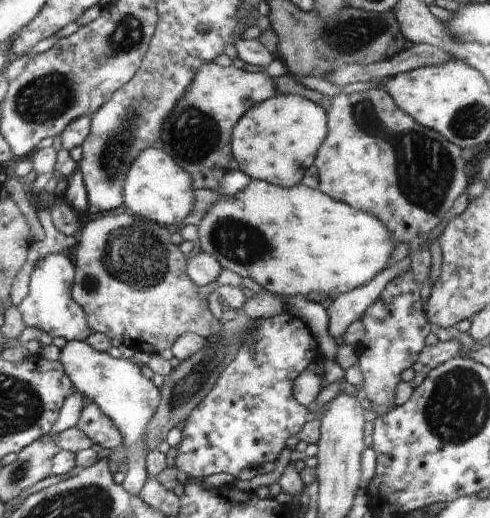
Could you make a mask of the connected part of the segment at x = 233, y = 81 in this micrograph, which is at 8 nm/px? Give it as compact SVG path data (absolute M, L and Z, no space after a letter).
M214 62L204 63L195 74L191 87L185 91L177 105L173 107L163 122L157 145L165 151L173 161L191 175L193 189L209 189L219 193L221 178L228 173L228 163L232 158L231 131L233 126L248 109L269 97L275 96L275 85L272 77L265 73L247 72L235 66L222 67Z

